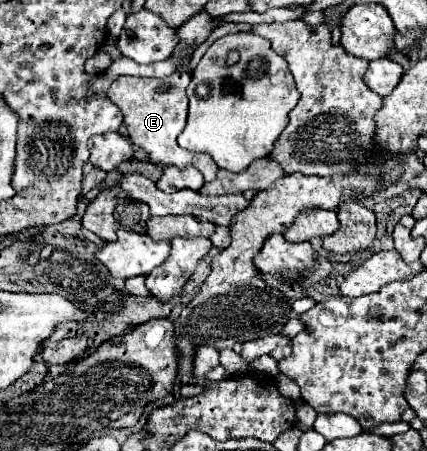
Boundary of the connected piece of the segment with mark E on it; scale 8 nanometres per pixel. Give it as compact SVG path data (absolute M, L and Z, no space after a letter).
M176 71L170 77L162 77L162 79L120 77L110 85L108 97L122 111L130 141L134 145L142 147L148 153L148 159L152 163L164 165L164 167L174 165L178 169L194 165L204 175L206 181L212 181L212 179L216 179L216 173L218 173L216 163L208 155L184 151L176 143L176 137L182 133L182 129L186 125L186 115L188 115L186 87L188 87L190 79L192 79L190 71Z

